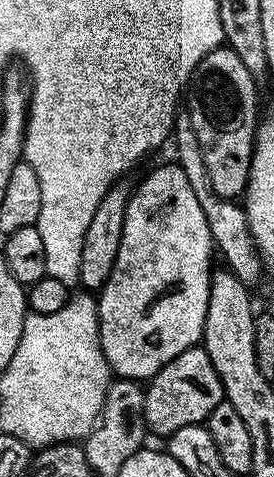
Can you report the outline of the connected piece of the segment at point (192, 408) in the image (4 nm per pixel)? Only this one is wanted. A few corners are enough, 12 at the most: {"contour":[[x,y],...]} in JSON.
{"contour":[[202,345],[146,383],[143,421],[160,436],[206,423],[224,401]]}

